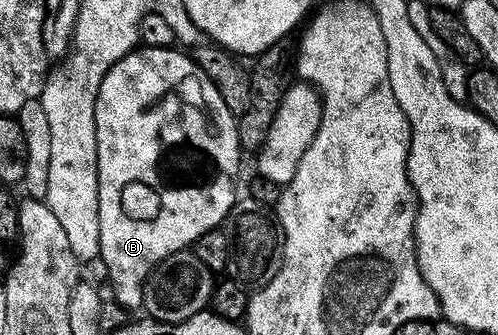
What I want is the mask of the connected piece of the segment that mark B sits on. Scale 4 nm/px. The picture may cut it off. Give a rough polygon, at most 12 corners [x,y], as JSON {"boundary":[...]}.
{"boundary":[[133,48],[94,107],[100,256],[139,310],[238,199],[237,114]]}

